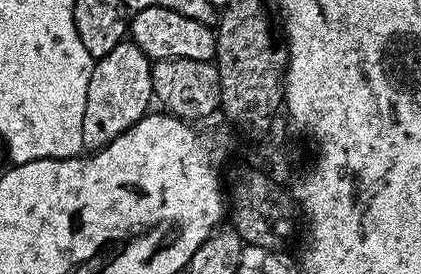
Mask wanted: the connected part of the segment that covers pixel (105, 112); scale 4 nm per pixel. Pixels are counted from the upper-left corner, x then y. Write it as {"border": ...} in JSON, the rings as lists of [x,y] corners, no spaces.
{"border":[[[121,41],[106,53],[106,57],[95,60],[90,73],[90,89],[86,89],[86,113],[82,113],[82,145],[85,149],[99,149],[110,145],[126,129],[130,129],[153,106],[152,65],[138,45]]]}

